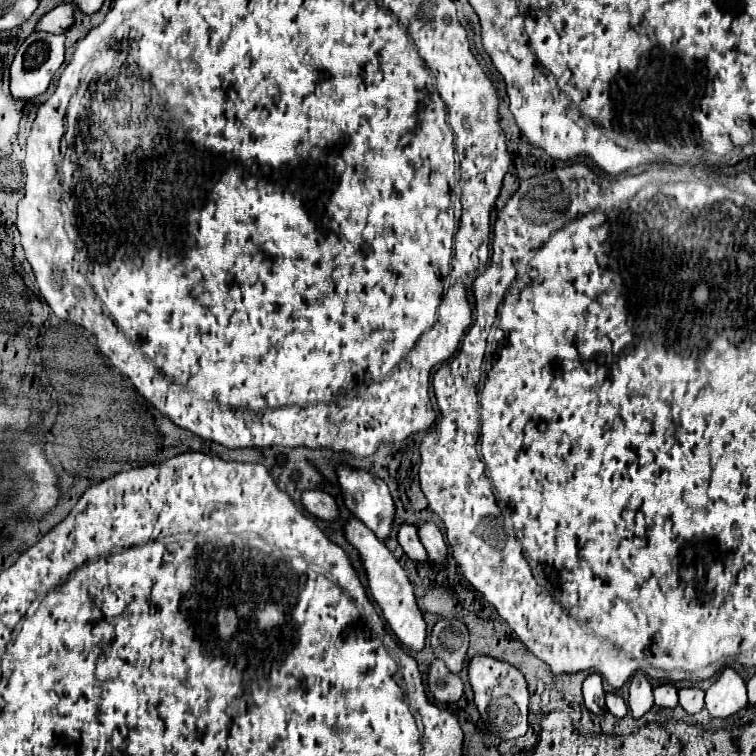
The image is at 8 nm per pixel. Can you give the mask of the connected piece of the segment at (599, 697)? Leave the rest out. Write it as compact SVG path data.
M589 674L583 682L583 700L589 712L603 714L605 712L605 690L599 674Z

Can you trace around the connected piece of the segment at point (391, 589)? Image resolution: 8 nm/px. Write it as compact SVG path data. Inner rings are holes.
M349 518L347 524L343 526L343 536L345 540L359 552L359 560L361 566L367 574L367 584L369 584L369 592L373 596L373 600L379 604L385 620L389 622L391 630L395 632L395 636L411 650L423 650L425 644L425 620L421 610L417 608L415 596L413 596L413 586L407 580L405 570L399 566L399 562L393 558L393 554L387 550L387 546L369 530L365 528L365 524L357 518Z

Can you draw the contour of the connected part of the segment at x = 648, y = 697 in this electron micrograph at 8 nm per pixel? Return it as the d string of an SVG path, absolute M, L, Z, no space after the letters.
M637 672L631 678L627 706L635 718L641 718L645 712L653 708L653 686L643 672Z

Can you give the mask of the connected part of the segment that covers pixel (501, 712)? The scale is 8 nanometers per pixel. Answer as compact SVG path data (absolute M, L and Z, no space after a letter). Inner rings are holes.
M473 656L469 660L469 684L473 688L475 706L481 718L491 726L491 732L503 740L519 738L527 732L527 714L529 714L529 690L523 674L501 660L491 656Z

